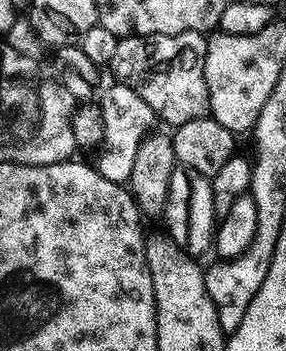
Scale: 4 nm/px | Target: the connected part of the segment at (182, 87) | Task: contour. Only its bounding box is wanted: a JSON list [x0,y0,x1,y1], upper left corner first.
[111,31,209,128]

